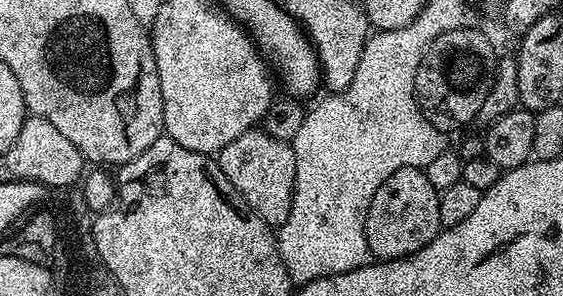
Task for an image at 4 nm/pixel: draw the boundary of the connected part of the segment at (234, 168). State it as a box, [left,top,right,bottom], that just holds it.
[217,130,295,226]

